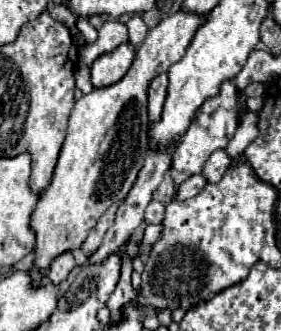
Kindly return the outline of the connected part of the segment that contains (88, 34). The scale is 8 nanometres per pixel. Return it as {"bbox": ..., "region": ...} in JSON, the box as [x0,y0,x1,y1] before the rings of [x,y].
{"bbox":[76,19,98,43],"region":[[[78,19],[78,21],[76,21],[76,29],[86,37],[88,43],[94,43],[94,41],[96,41],[96,35],[98,35],[98,33],[96,33],[96,29],[94,29],[86,19]]]}

